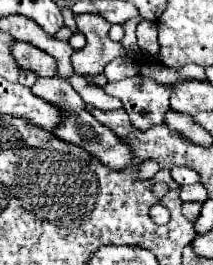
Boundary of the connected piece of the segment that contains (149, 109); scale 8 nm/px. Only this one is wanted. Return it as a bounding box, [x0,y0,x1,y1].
[106,76,170,130]

